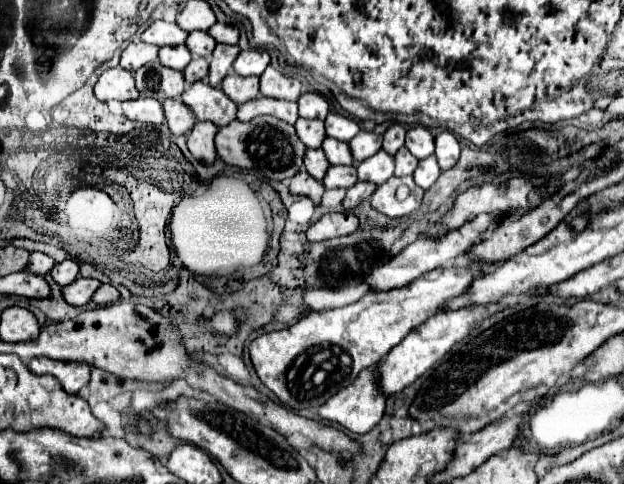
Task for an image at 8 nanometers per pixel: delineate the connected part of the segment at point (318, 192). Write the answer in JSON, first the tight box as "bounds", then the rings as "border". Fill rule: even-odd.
{"bounds":[288,170,324,204],"border":[[[300,170],[288,186],[290,194],[298,194],[298,196],[308,196],[314,204],[320,204],[320,198],[324,194],[324,186],[322,182],[310,178],[310,174],[306,174],[306,170]]]}

